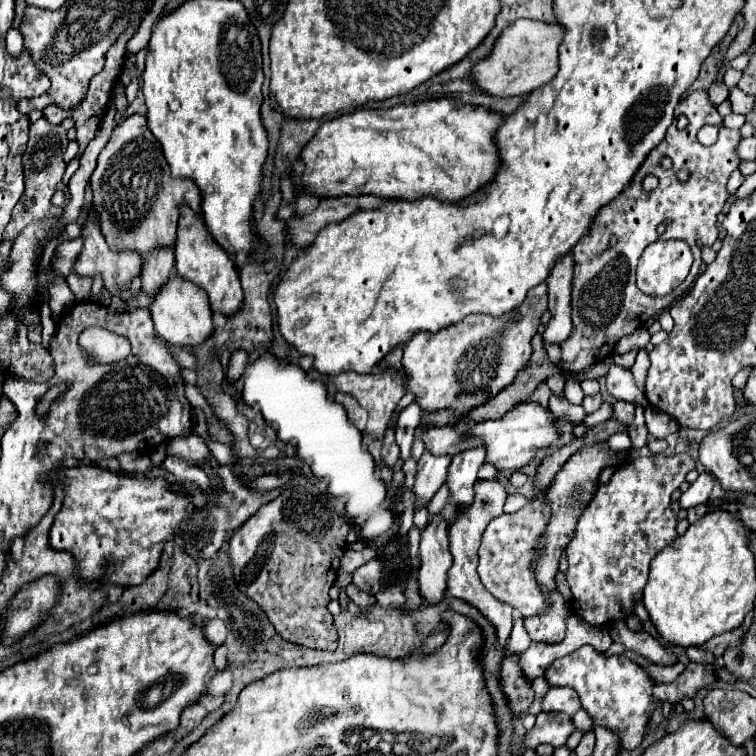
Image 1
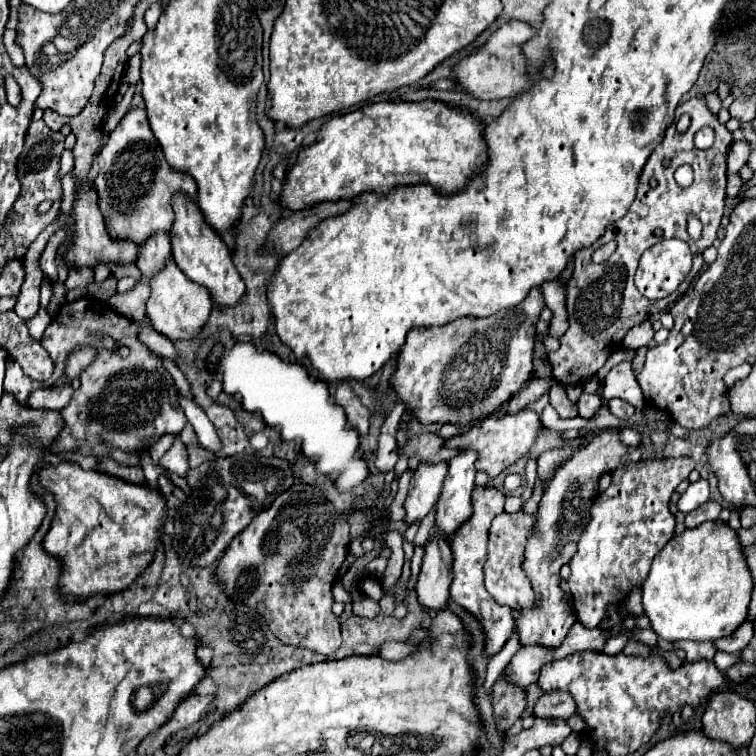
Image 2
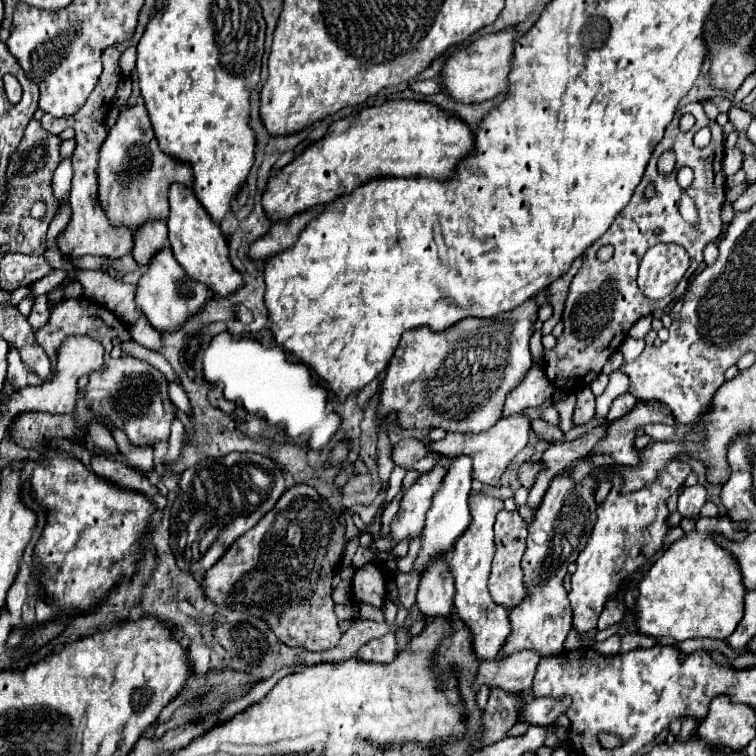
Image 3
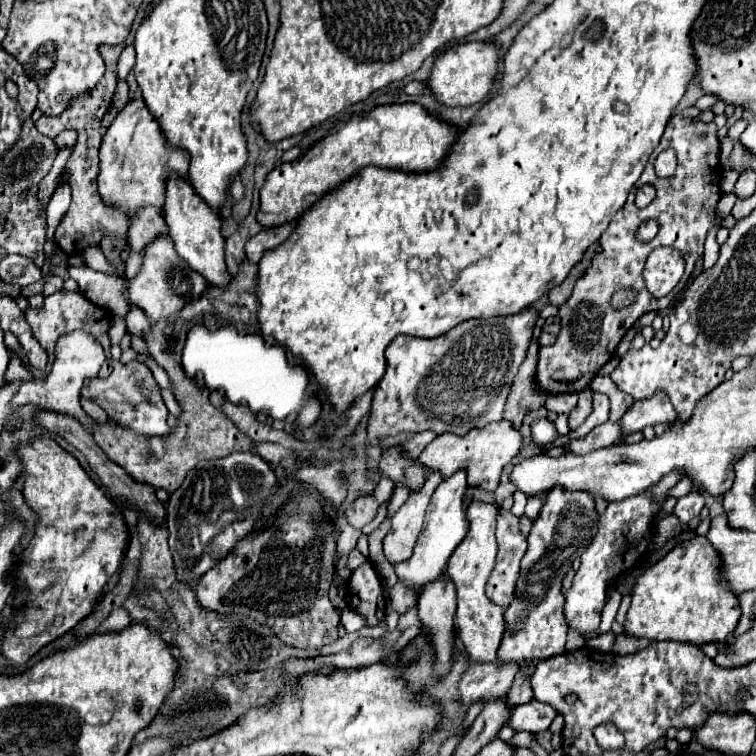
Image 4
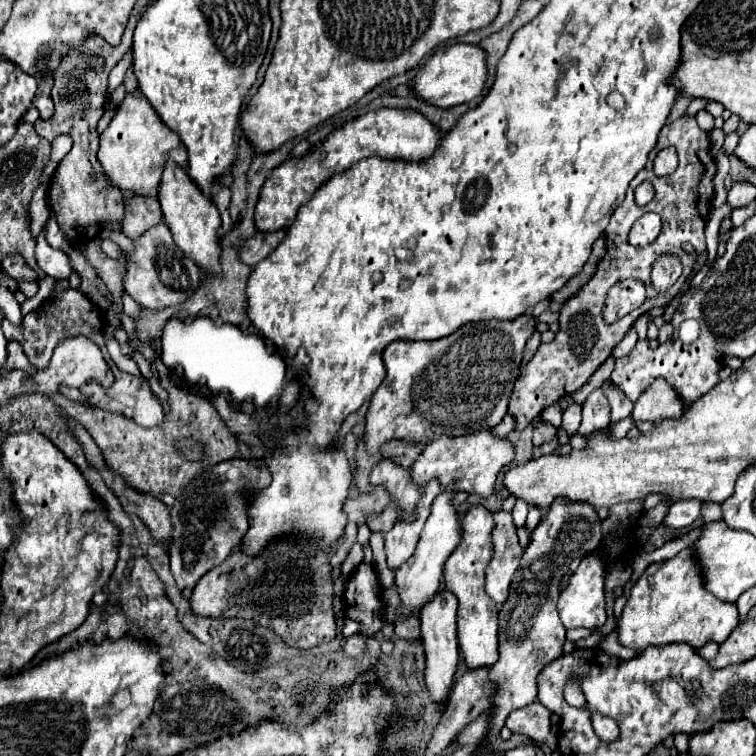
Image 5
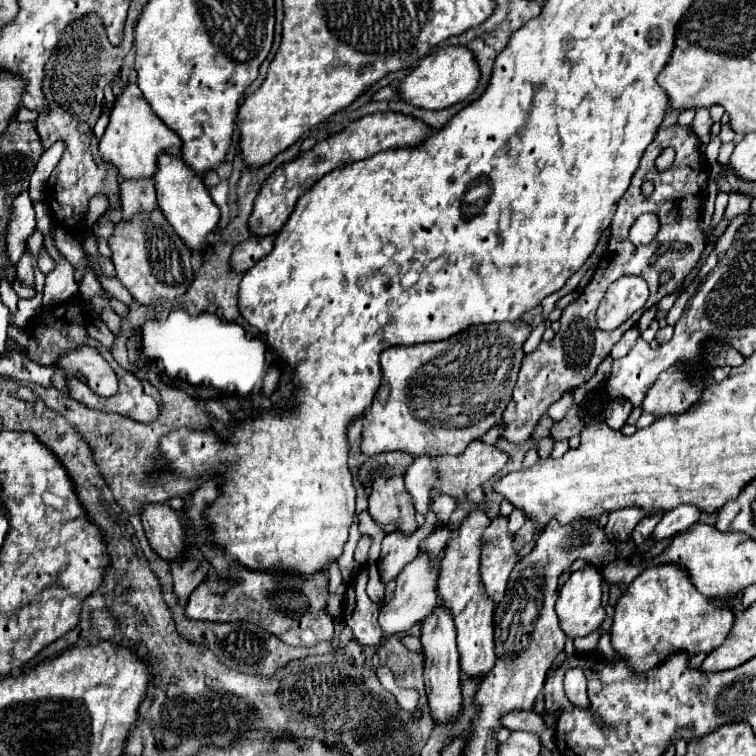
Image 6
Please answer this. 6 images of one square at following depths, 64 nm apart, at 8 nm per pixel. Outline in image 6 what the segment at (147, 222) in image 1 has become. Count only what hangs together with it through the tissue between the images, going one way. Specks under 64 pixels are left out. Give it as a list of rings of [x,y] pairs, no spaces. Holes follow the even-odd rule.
[[[136,84],[124,86],[122,96],[116,98],[116,104],[110,112],[110,124],[100,138],[100,156],[104,162],[112,164],[118,170],[120,180],[144,180],[154,178],[158,170],[160,154],[182,154],[182,140],[174,130],[164,126],[164,122],[152,112],[146,98],[142,96]]]

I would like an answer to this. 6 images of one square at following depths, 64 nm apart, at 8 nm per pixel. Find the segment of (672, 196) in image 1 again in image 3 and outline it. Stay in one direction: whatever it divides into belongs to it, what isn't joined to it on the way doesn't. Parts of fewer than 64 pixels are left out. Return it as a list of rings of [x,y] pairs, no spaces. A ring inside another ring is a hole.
[[[690,102],[682,108],[678,108],[674,120],[668,124],[666,132],[664,132],[664,140],[656,146],[656,150],[652,152],[652,158],[646,166],[646,174],[644,180],[640,182],[640,186],[636,188],[630,204],[624,208],[624,212],[620,212],[620,216],[612,222],[612,226],[608,228],[608,232],[596,240],[582,256],[582,266],[578,270],[578,274],[574,276],[570,290],[568,290],[568,298],[566,298],[566,306],[564,306],[564,334],[562,338],[558,338],[556,348],[546,350],[546,376],[548,380],[562,392],[566,394],[574,394],[586,386],[590,386],[590,382],[602,372],[602,366],[606,364],[606,360],[620,348],[624,336],[628,334],[628,330],[632,328],[634,322],[638,322],[642,316],[652,314],[654,310],[662,310],[666,308],[670,302],[678,300],[684,296],[688,282],[692,278],[692,274],[696,272],[696,268],[702,264],[702,250],[706,244],[714,242],[718,238],[718,234],[722,232],[722,220],[720,220],[720,210],[724,204],[724,196],[726,196],[726,178],[722,174],[722,144],[724,144],[724,130],[722,126],[718,126],[716,120],[710,120],[704,114],[702,102]],[[682,114],[692,114],[696,118],[696,124],[692,130],[688,132],[680,132],[678,130],[678,120]],[[708,126],[712,130],[712,142],[714,144],[714,152],[704,154],[700,152],[694,144],[692,138],[694,134]],[[672,150],[676,154],[676,168],[670,174],[660,174],[656,168],[656,162],[660,158],[660,154]],[[680,166],[690,166],[694,170],[694,182],[688,190],[682,190],[676,182],[676,170]],[[648,184],[656,186],[656,192],[652,198],[644,196],[644,190]],[[688,192],[688,196],[694,200],[698,214],[700,214],[700,226],[696,230],[688,228],[688,222],[684,222],[684,218],[678,212],[678,202],[682,198],[682,194]],[[658,242],[676,242],[680,246],[686,248],[686,252],[690,254],[690,268],[684,276],[684,280],[678,284],[678,288],[662,298],[660,302],[652,302],[648,300],[636,284],[636,274],[638,274],[638,264],[644,256],[644,252],[648,248],[652,248]],[[604,244],[612,244],[614,246],[614,256],[608,262],[598,262],[596,260],[596,250]]]

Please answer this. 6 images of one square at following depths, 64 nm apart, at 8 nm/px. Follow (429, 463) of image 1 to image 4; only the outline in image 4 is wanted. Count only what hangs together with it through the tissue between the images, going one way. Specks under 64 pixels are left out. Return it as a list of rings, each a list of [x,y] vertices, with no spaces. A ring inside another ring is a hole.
[[[432,470],[424,482],[424,486],[416,492],[410,492],[408,500],[400,506],[400,510],[392,516],[392,528],[384,538],[384,554],[388,562],[402,562],[412,556],[412,548],[418,540],[424,512],[430,504],[430,498],[436,486],[442,482],[442,474]]]

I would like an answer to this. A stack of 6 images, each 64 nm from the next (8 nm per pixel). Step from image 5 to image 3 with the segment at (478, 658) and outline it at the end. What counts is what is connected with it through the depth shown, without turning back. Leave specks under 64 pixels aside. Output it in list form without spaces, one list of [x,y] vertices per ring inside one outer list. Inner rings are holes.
[[[474,494],[468,500],[470,504],[470,514],[472,514],[472,522],[470,526],[464,530],[464,534],[454,542],[452,552],[448,556],[448,564],[454,576],[454,586],[456,586],[456,594],[454,594],[454,606],[458,610],[458,616],[470,626],[472,634],[474,634],[474,652],[480,660],[494,660],[498,656],[498,652],[502,650],[506,638],[512,632],[510,626],[510,616],[508,610],[504,606],[496,606],[494,600],[490,600],[488,588],[486,588],[486,580],[488,580],[488,568],[494,556],[494,518],[496,514],[504,508],[504,502],[500,498],[492,498],[486,494]]]

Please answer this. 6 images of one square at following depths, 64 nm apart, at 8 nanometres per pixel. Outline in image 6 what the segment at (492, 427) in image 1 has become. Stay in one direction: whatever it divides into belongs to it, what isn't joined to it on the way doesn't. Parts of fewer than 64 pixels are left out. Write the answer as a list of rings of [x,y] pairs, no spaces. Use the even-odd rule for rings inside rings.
[[[474,440],[458,456],[448,456],[448,454],[416,456],[416,460],[410,464],[410,468],[404,474],[404,482],[406,482],[406,490],[414,498],[416,512],[420,512],[420,514],[426,514],[426,510],[428,510],[428,500],[430,500],[430,490],[432,488],[436,488],[442,494],[454,496],[458,502],[460,502],[460,498],[464,498],[464,500],[468,498],[470,502],[478,504],[486,498],[484,484],[492,476],[496,476],[506,466],[506,462],[508,462],[508,454],[504,450],[500,450],[498,446],[486,444],[482,440]]]

